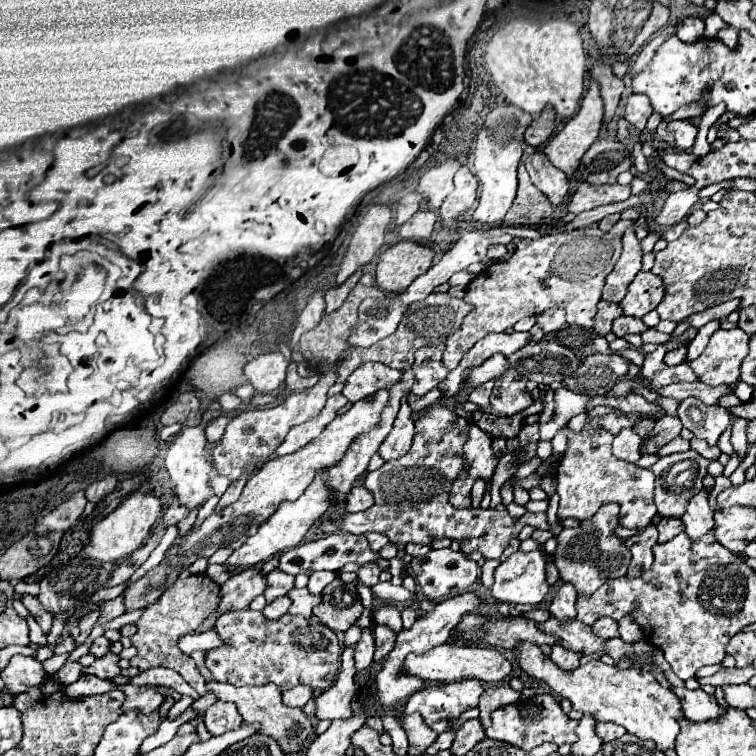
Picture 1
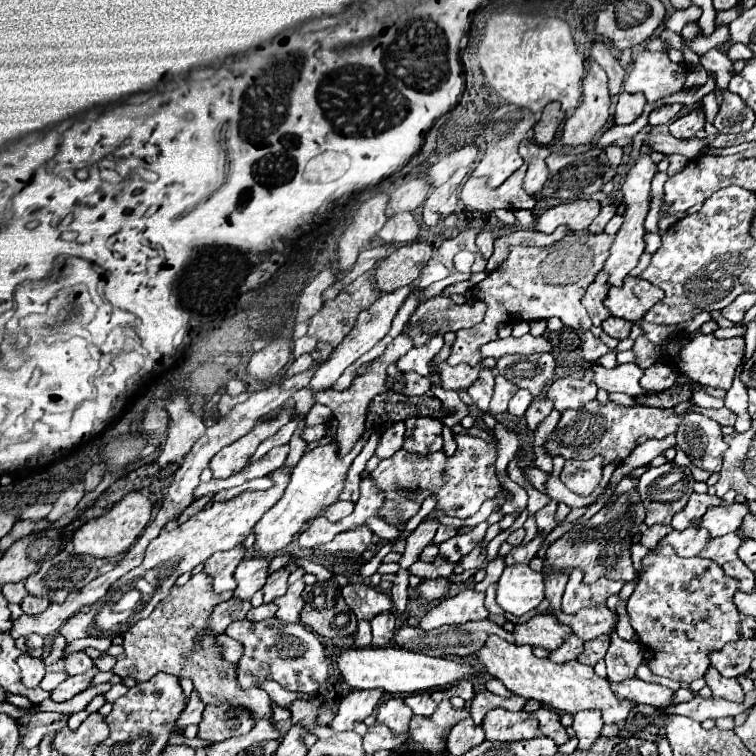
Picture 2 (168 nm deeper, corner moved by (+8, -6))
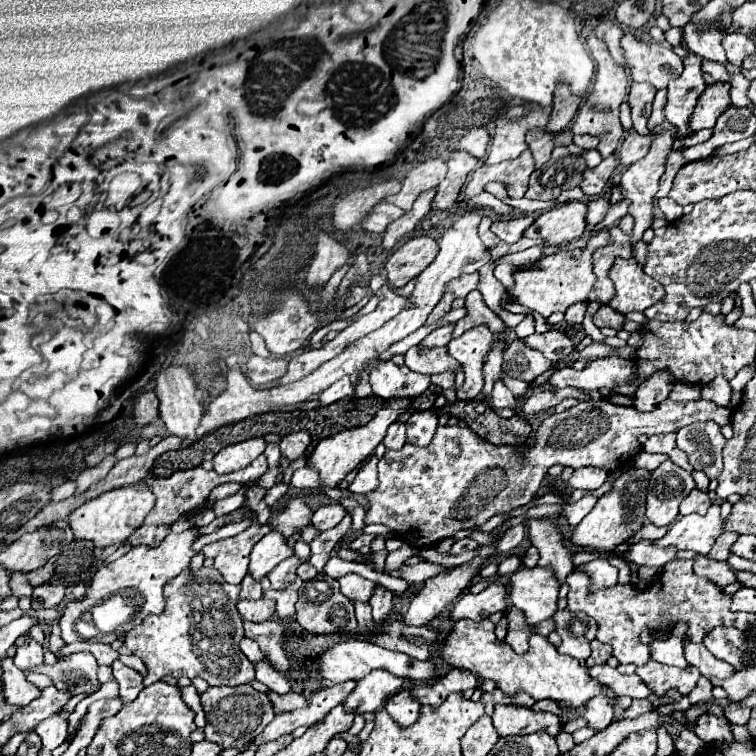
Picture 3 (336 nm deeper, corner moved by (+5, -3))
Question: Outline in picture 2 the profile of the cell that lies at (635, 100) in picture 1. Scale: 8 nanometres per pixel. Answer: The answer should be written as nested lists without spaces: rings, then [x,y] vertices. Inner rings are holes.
[[[620,93],[616,109],[614,109],[614,123],[616,125],[628,125],[636,121],[644,111],[646,99],[642,93]]]

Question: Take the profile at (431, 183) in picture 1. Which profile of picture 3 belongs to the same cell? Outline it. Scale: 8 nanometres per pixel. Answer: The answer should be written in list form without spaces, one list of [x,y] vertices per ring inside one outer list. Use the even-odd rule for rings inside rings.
[[[471,128],[471,130],[467,130],[467,134],[459,140],[459,144],[455,148],[471,152],[475,158],[483,158],[487,152],[487,144],[489,144],[487,128]]]

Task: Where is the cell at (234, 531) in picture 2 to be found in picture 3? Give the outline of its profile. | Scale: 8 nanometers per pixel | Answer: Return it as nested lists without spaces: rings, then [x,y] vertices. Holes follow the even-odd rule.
[[[185,530],[181,534],[169,534],[159,546],[155,548],[149,548],[149,546],[135,546],[131,548],[125,556],[109,562],[109,564],[103,564],[95,576],[91,578],[89,582],[89,588],[85,592],[85,598],[83,600],[71,600],[65,604],[65,610],[63,610],[63,616],[59,618],[59,624],[61,624],[61,638],[65,640],[65,644],[71,644],[75,642],[75,632],[73,632],[73,626],[75,622],[81,618],[83,612],[87,612],[89,608],[93,608],[95,604],[99,604],[101,600],[107,600],[111,596],[115,596],[117,592],[125,590],[125,588],[135,588],[141,592],[143,596],[143,610],[139,610],[135,614],[135,626],[143,622],[145,616],[149,614],[161,614],[165,610],[165,598],[163,598],[163,586],[167,580],[175,578],[183,568],[189,566],[189,560],[195,556],[195,552],[191,550],[191,544],[197,540],[195,536],[195,530]]]

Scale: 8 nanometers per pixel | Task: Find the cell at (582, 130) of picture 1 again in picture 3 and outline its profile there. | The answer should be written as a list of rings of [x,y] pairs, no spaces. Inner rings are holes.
[[[595,34],[587,36],[587,46],[591,50],[591,56],[597,62],[597,72],[595,72],[593,90],[587,96],[585,104],[579,108],[579,112],[577,112],[577,116],[571,124],[571,132],[573,134],[591,134],[591,136],[598,137],[599,144],[596,149],[605,159],[615,153],[619,146],[619,140],[623,136],[623,126],[619,122],[619,106],[621,106],[621,102],[625,100],[625,94],[627,94],[627,74],[625,74],[625,68],[611,58],[607,44],[603,40],[599,40]]]

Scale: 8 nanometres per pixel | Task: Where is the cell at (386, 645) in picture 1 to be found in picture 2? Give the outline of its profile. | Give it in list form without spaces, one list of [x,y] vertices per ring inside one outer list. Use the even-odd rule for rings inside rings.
[[[382,613],[380,617],[374,617],[370,625],[372,625],[372,637],[374,637],[372,647],[386,647],[396,631],[394,613]]]

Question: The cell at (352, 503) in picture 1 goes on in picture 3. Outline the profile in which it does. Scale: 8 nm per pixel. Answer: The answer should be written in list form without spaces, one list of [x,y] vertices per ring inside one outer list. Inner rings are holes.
[[[327,504],[327,506],[321,506],[315,514],[313,514],[313,526],[319,530],[319,532],[325,532],[325,530],[329,530],[329,528],[333,528],[333,526],[337,526],[341,520],[343,520],[343,516],[345,516],[347,512],[345,512],[345,508],[341,506],[341,504]]]

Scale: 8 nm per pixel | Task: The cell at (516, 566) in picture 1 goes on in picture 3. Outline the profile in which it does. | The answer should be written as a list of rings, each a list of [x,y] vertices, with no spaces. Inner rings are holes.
[[[541,566],[521,568],[511,576],[509,602],[525,614],[529,626],[535,626],[557,612],[559,586],[561,582],[555,578],[553,570]]]

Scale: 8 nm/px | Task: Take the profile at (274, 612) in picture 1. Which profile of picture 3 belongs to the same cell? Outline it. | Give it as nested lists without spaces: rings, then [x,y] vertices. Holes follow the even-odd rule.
[[[269,598],[259,600],[239,600],[237,610],[243,620],[249,622],[265,622],[275,614],[275,602]]]

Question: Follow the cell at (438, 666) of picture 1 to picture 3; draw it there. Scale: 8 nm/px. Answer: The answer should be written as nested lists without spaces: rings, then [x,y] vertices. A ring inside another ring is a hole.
[[[367,640],[339,642],[333,648],[325,650],[319,658],[319,674],[321,674],[323,680],[327,680],[331,684],[339,684],[339,682],[345,682],[345,680],[359,680],[359,678],[363,678],[365,674],[369,674],[371,670],[377,670],[377,668],[389,670],[391,674],[407,678],[411,682],[425,682],[425,680],[431,680],[435,676],[433,662],[421,662],[421,660],[415,660],[415,658],[403,654],[403,652],[393,652],[393,650],[381,648],[377,644],[371,644]]]

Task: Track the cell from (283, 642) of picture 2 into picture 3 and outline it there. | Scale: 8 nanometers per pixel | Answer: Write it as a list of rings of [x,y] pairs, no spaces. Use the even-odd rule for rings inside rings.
[[[265,620],[261,624],[255,622],[245,622],[245,636],[251,640],[259,642],[259,648],[265,654],[265,660],[279,672],[291,674],[291,660],[287,658],[287,652],[283,648],[285,644],[285,634],[279,622],[275,620]]]

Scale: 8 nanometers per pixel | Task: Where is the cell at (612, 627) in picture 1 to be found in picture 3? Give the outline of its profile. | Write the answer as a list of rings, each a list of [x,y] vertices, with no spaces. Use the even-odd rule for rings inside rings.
[[[593,640],[591,642],[591,656],[585,658],[585,662],[581,662],[581,666],[585,668],[591,668],[591,666],[597,666],[597,664],[605,664],[609,658],[611,658],[611,646],[609,644],[603,644],[599,640]]]

